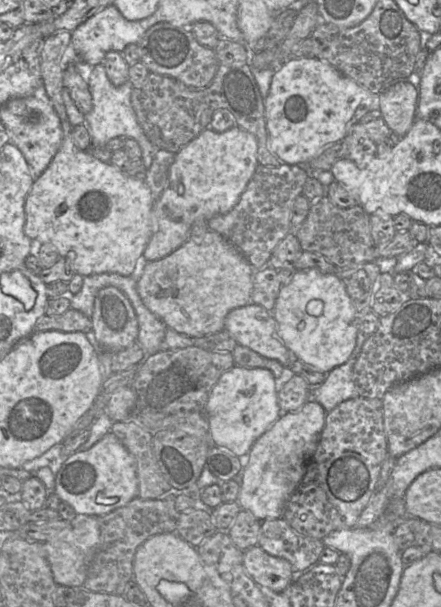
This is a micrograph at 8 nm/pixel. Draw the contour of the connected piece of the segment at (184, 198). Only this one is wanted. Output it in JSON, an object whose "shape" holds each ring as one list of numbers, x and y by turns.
{"shape":[[235,125,224,132,216,132,208,127,178,151,170,167,168,187,163,190,153,205,152,235,143,252,144,259,156,261,166,257,190,239,190,229,195,222,209,221,217,215,228,213,238,203,259,166,257,148,256,137]]}

